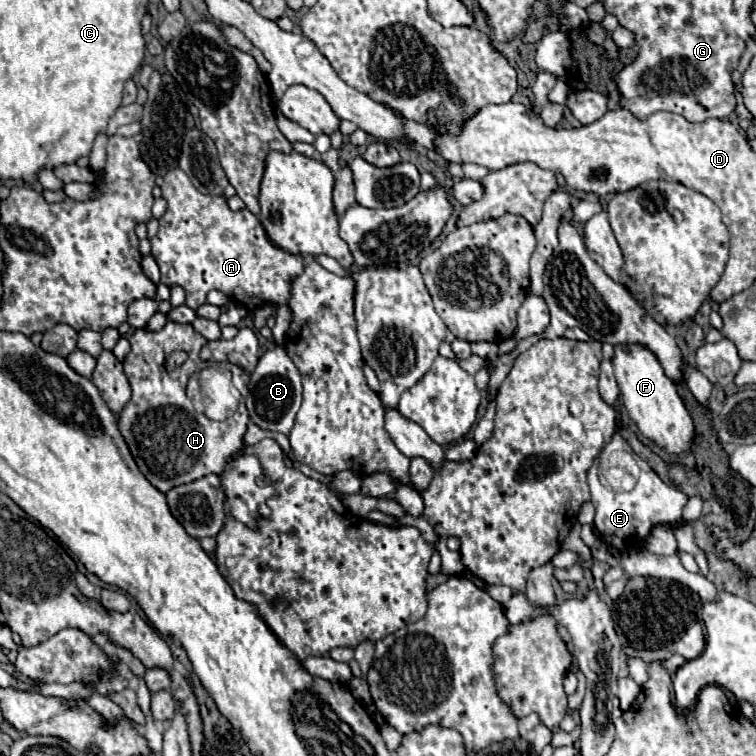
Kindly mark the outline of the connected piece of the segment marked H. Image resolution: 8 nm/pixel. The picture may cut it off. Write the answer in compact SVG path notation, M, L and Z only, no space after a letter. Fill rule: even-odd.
M169 320L161 330L149 330L149 328L135 330L131 334L129 342L131 342L131 352L123 360L123 370L125 370L125 376L129 378L129 384L131 384L133 394L131 394L131 400L125 404L125 408L119 414L119 430L121 430L127 446L129 446L129 450L133 454L139 470L141 470L139 458L143 458L143 462L149 468L149 474L145 474L145 478L159 492L163 492L163 494L167 494L175 486L189 484L189 482L199 480L199 478L203 478L207 474L213 474L213 472L215 474L221 474L223 472L223 466L229 462L229 458L233 458L235 452L243 446L243 436L245 436L245 430L247 430L250 417L245 403L241 402L235 414L224 421L216 422L209 420L205 414L197 412L193 408L193 402L187 398L185 386L187 386L189 376L193 372L197 372L197 370L203 370L207 366L213 366L213 364L203 362L199 358L199 352L207 344L207 340L191 324L179 324L179 322ZM175 350L185 350L189 358L181 366L177 366L173 370L167 370L165 368L165 360Z

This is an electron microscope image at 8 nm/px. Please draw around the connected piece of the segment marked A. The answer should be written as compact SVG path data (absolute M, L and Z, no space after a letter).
M173 168L163 176L163 198L167 200L167 210L159 218L159 232L151 238L151 254L155 262L159 264L161 270L161 282L167 286L179 284L187 300L185 304L193 310L197 310L201 304L205 304L205 298L211 290L219 290L227 296L237 294L237 302L245 304L247 308L255 310L263 304L287 304L289 300L289 280L297 274L303 272L305 260L301 256L291 256L283 252L281 248L273 246L267 236L263 226L259 224L257 216L251 214L249 210L239 210L233 212L229 210L225 196L207 196L201 194L187 174L181 168Z

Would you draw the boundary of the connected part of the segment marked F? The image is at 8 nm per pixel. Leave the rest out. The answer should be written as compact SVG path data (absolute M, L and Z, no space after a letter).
M615 346L611 362L615 368L615 378L621 390L623 404L631 420L635 420L635 424L639 426L639 430L649 440L665 448L669 454L685 454L691 448L693 440L693 420L681 396L677 394L675 384L667 378L663 366L659 366L655 354L651 354L647 346Z

